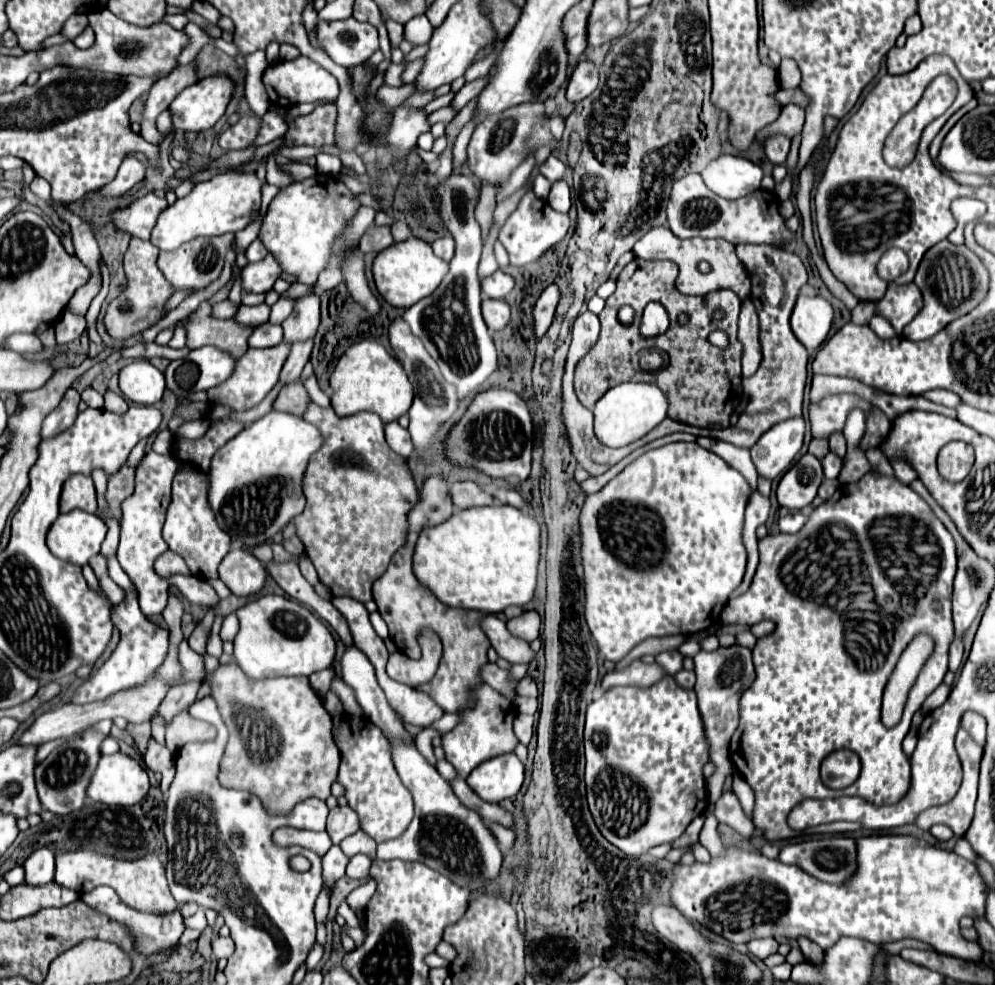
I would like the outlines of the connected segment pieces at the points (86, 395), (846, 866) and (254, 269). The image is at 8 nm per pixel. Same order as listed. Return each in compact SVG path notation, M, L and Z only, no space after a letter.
M85 389L85 391L81 393L81 399L83 399L89 407L93 407L93 409L101 409L101 407L103 407L103 397L101 397L95 389Z
M831 837L831 839L815 839L815 841L791 843L791 845L785 845L781 849L779 859L783 863L787 863L787 865L801 867L805 873L813 875L819 881L843 885L857 871L857 845L855 845L853 837Z
M269 253L263 261L259 263L249 263L243 269L243 289L253 291L253 293L265 293L267 289L273 287L277 277L281 275L281 265L273 253Z

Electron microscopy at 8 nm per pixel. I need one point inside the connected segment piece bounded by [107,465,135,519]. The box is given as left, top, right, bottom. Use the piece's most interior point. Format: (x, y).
(120, 485)

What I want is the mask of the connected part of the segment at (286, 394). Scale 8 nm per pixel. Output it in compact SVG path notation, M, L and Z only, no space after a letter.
M289 383L279 391L277 399L273 401L273 409L291 413L291 415L303 415L307 409L307 403L309 403L309 395L303 383Z

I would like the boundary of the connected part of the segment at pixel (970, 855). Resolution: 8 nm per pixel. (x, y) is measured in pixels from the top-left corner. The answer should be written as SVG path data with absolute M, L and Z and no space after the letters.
M959 837L959 839L957 839L957 843L955 843L953 851L955 851L957 855L961 855L961 857L969 859L969 861L975 861L975 851L971 849L971 845L969 845L969 841L967 841L965 837Z

